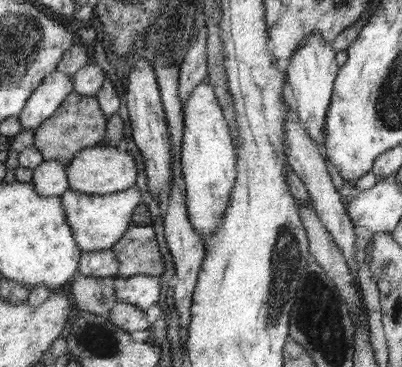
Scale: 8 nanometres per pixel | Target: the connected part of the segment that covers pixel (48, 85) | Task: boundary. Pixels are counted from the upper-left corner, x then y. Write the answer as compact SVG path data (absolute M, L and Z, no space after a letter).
M58 69L32 92L26 107L20 112L22 130L36 130L44 120L55 115L60 104L73 93L71 75Z

